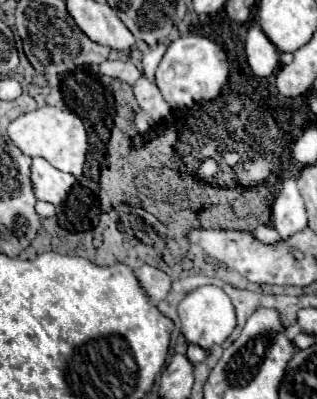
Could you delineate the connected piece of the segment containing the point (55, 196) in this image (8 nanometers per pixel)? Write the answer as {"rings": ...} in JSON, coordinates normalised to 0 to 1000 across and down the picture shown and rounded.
{"rings":[[[104,398],[98,409],[98,459],[110,494],[123,504],[155,504],[167,514],[192,514],[237,459],[237,444],[161,419],[142,398]]]}

